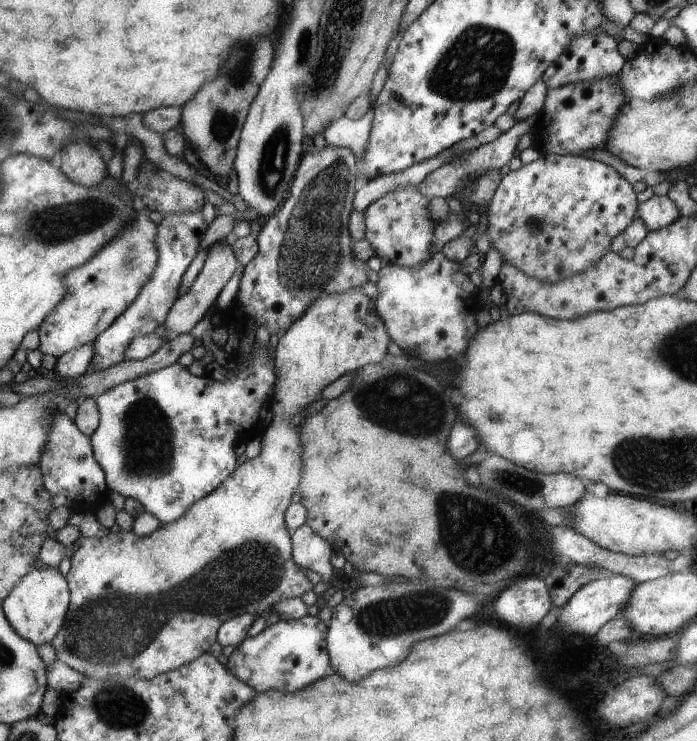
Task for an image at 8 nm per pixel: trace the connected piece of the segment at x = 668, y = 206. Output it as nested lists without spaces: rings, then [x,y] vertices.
[[[653,195],[639,206],[639,217],[649,231],[660,231],[662,227],[674,223],[680,216],[678,207],[666,195]]]

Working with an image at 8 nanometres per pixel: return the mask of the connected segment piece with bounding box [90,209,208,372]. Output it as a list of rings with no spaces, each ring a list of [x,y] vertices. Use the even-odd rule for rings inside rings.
[[[202,209],[196,212],[175,213],[166,215],[158,223],[158,234],[155,238],[159,260],[151,280],[146,284],[131,307],[95,342],[96,356],[92,361],[92,372],[104,371],[124,362],[129,345],[139,336],[150,335],[167,320],[171,308],[179,298],[178,290],[182,276],[196,256],[200,239],[207,230],[208,224],[202,216]]]

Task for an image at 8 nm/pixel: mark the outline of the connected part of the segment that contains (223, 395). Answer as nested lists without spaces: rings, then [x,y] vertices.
[[[269,345],[252,349],[250,361],[241,363],[235,356],[237,368],[227,373],[224,382],[216,382],[208,375],[196,377],[179,363],[148,373],[131,381],[120,383],[97,398],[103,416],[98,432],[92,437],[96,456],[103,464],[111,491],[125,498],[134,498],[145,510],[164,523],[175,523],[197,501],[228,479],[236,468],[236,446],[245,440],[244,434],[254,429],[254,418],[260,416],[262,404],[273,396],[278,377],[275,356],[269,354]]]

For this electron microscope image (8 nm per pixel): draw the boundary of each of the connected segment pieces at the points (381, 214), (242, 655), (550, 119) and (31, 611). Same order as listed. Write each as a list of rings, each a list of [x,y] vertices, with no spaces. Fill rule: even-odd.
[[[417,187],[398,188],[395,192],[376,200],[365,214],[365,239],[371,242],[376,256],[383,262],[399,267],[415,267],[428,260],[433,252],[436,223],[429,213],[429,198]]]
[[[309,614],[299,619],[282,619],[236,645],[228,657],[227,668],[240,680],[246,680],[257,693],[270,689],[298,692],[328,674],[331,663],[328,658],[329,650],[326,650],[328,631],[326,622]]]
[[[619,74],[548,89],[544,105],[538,112],[536,128],[530,132],[534,139],[533,146],[542,154],[574,156],[584,155],[584,152],[597,148],[604,149],[609,140],[609,132],[612,132],[624,106],[625,94]]]
[[[50,567],[28,573],[3,603],[14,628],[25,639],[40,646],[52,643],[63,631],[71,612],[72,602],[73,594],[68,575],[64,576],[58,567]]]

